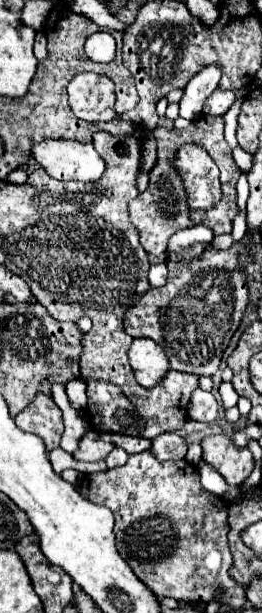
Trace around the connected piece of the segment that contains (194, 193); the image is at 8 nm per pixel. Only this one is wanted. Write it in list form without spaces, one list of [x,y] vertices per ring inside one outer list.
[[[183,145],[177,153],[175,167],[185,181],[191,209],[213,209],[221,201],[219,169],[203,147]]]

